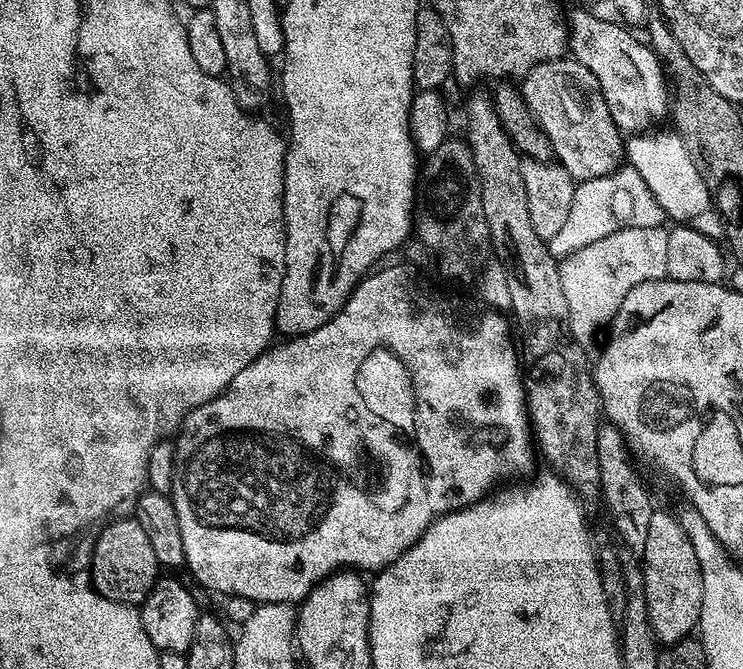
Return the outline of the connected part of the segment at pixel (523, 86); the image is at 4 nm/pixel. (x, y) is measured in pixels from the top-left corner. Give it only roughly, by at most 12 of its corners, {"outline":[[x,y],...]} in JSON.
{"outline":[[571,58],[518,87],[553,157],[583,182],[626,152],[598,78]]}

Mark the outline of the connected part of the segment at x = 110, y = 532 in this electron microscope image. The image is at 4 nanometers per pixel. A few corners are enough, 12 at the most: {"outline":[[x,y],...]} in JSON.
{"outline":[[139,522],[95,533],[99,596],[139,606],[162,567]]}

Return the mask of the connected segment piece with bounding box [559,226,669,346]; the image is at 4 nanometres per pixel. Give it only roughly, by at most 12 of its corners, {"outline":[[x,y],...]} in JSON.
{"outline":[[664,226],[622,228],[559,261],[577,345],[634,286],[667,277]]}

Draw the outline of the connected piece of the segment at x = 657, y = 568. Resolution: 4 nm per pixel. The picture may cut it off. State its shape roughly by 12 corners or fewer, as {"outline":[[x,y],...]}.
{"outline":[[673,513],[647,521],[648,621],[661,645],[697,631],[702,570]]}

